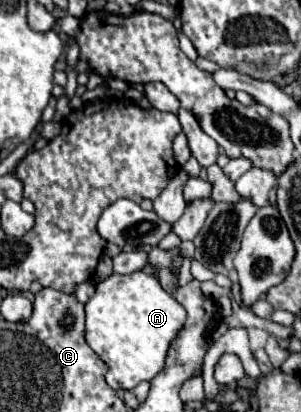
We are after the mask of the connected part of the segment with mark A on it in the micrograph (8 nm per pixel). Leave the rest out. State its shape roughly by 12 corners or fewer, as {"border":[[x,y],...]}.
{"border":[[135,271],[97,283],[87,343],[113,389],[163,367],[187,311]]}

